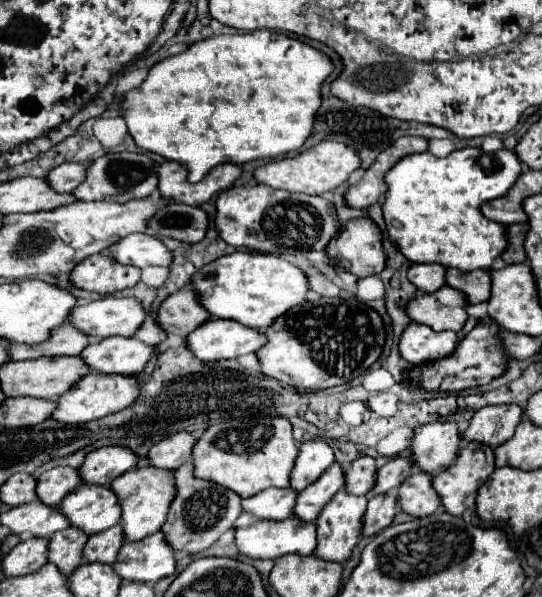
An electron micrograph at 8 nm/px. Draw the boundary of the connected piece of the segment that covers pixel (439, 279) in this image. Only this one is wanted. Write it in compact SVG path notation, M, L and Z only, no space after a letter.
M412 264L408 278L422 292L436 292L446 284L446 268L438 264Z

